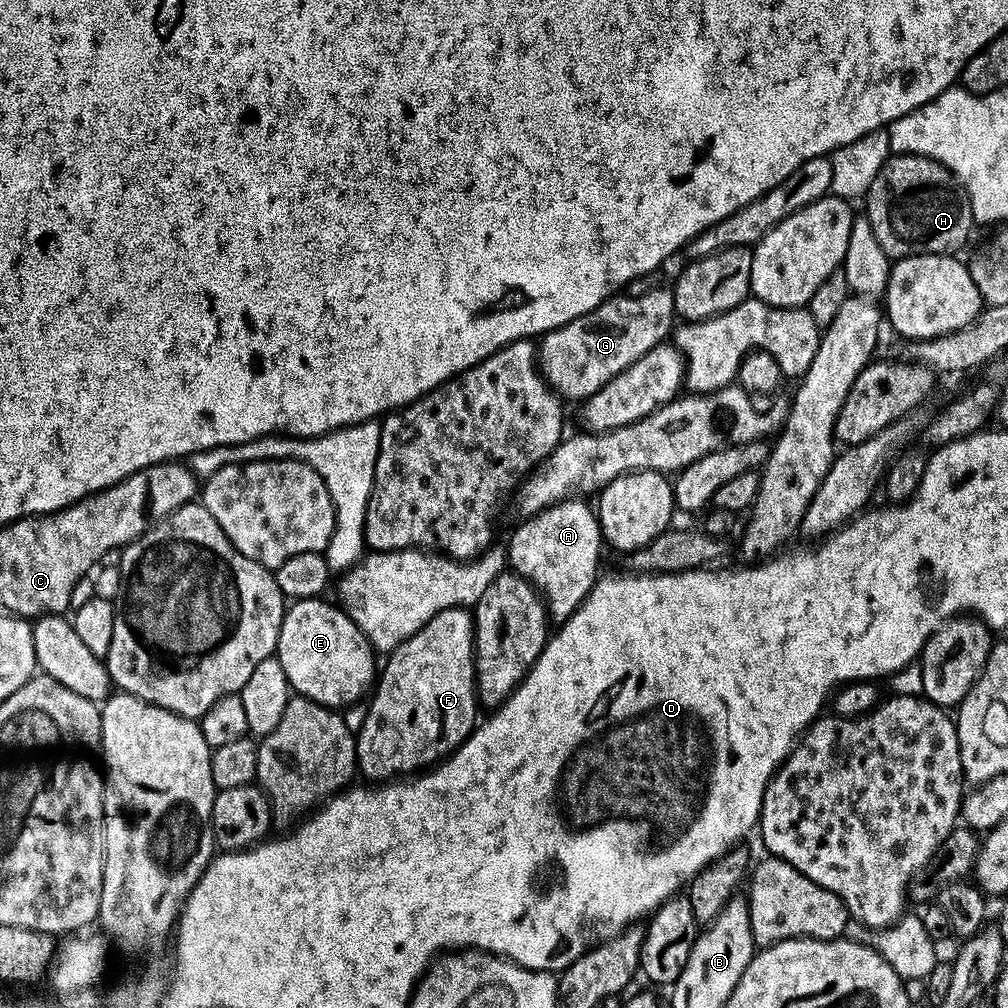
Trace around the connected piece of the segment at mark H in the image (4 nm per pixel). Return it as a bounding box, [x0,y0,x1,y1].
[866,156,974,261]

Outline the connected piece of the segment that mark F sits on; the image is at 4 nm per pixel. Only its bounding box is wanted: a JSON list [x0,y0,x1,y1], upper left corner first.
[355,607,478,782]

